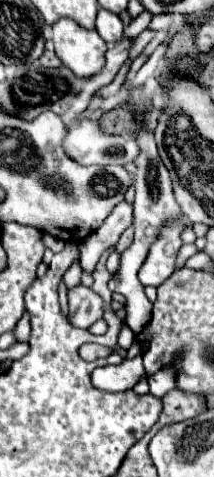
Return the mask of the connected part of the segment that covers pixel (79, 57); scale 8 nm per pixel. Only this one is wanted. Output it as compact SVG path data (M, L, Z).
M58 19L52 25L56 55L76 77L92 77L104 65L106 43L94 29L84 29L72 19Z

